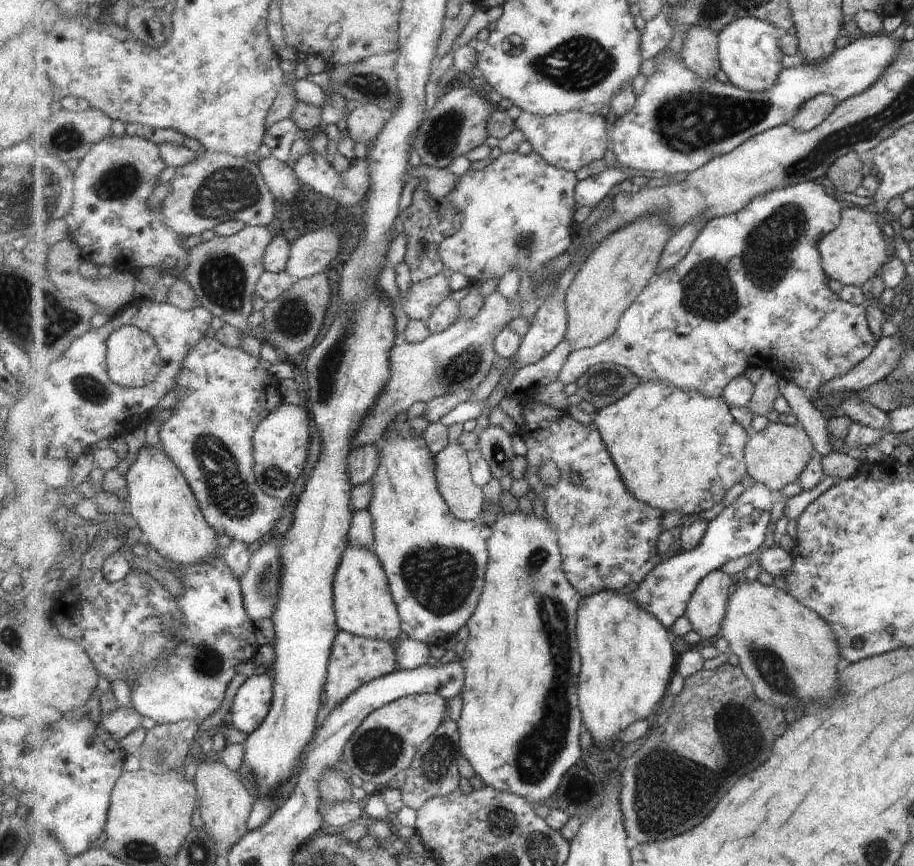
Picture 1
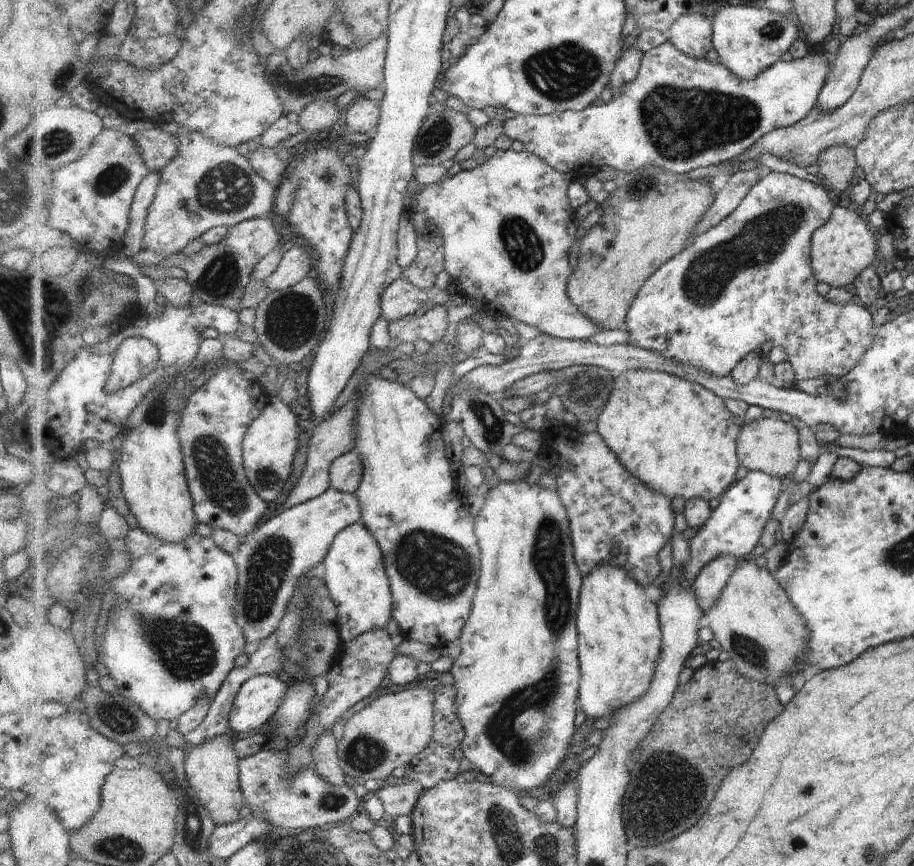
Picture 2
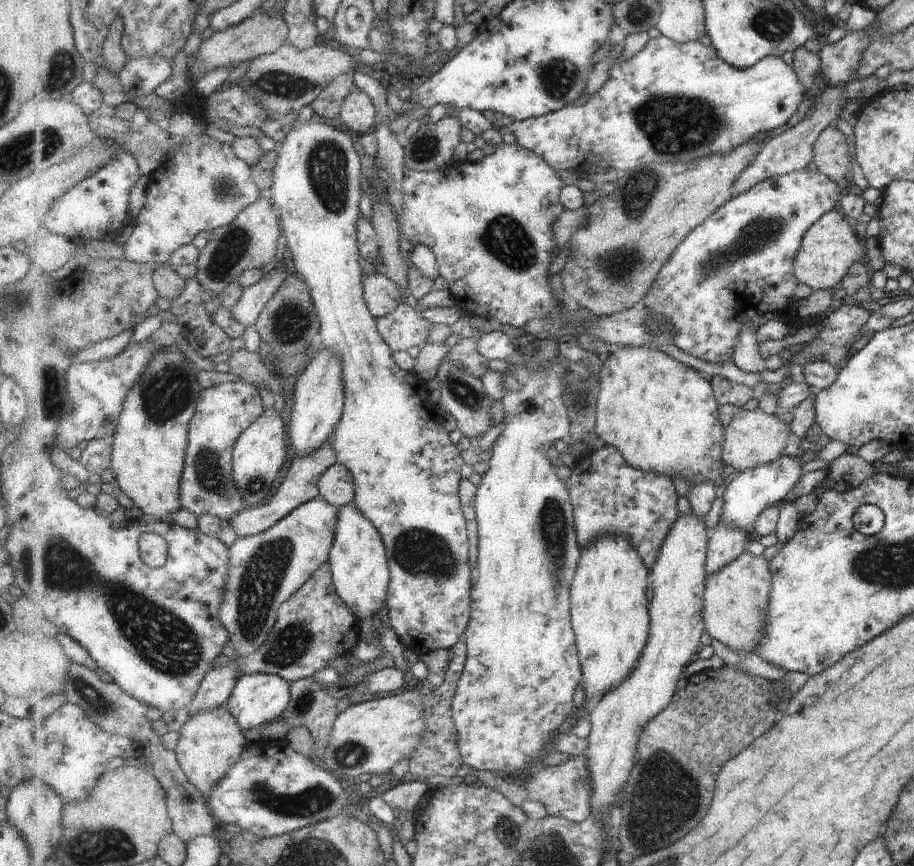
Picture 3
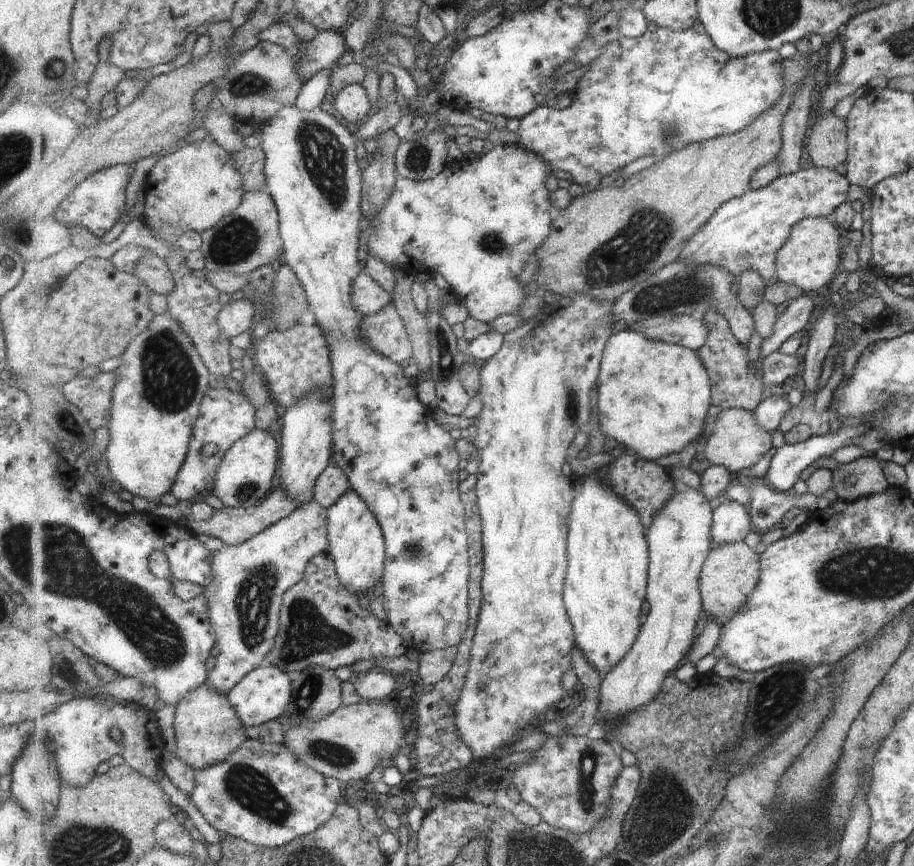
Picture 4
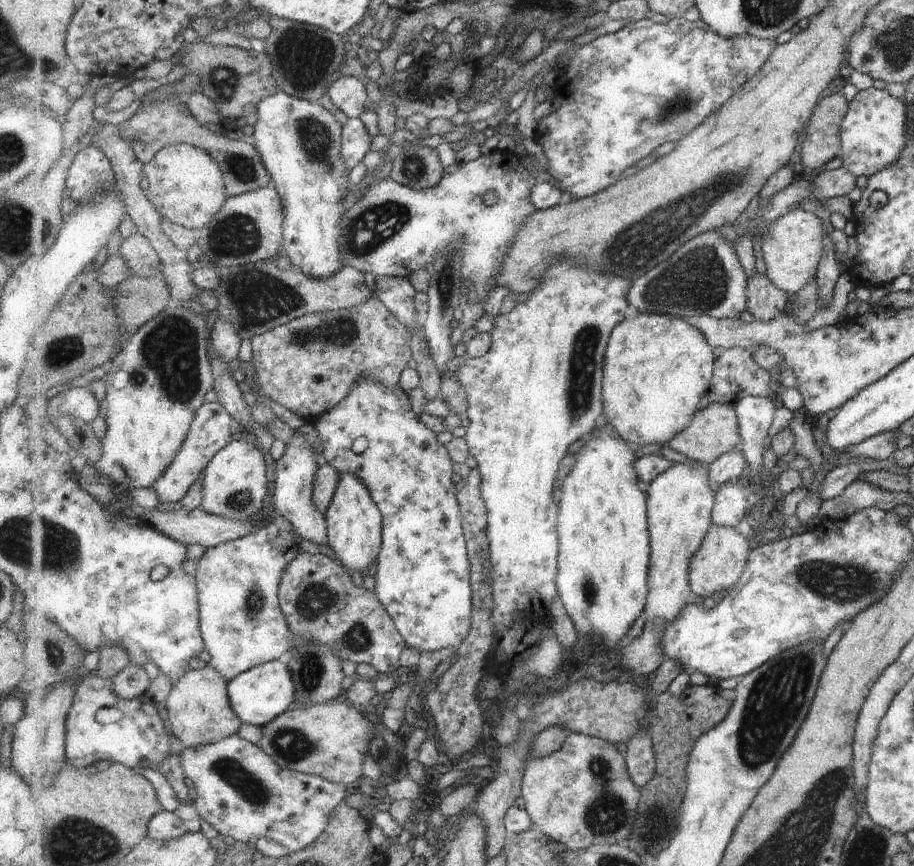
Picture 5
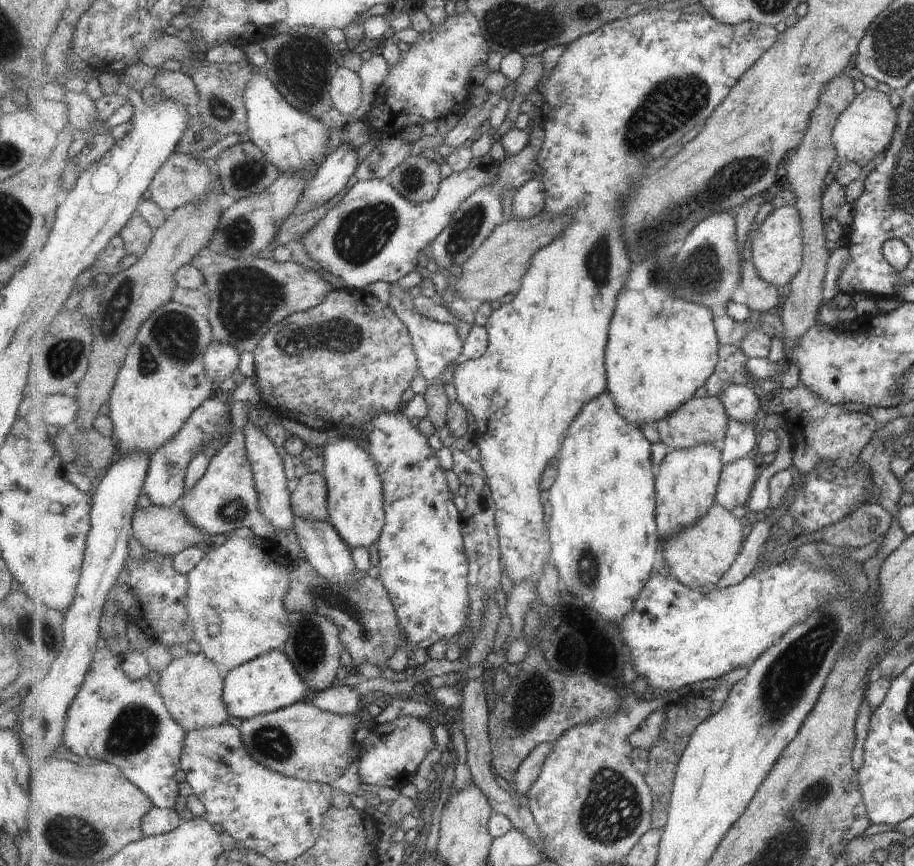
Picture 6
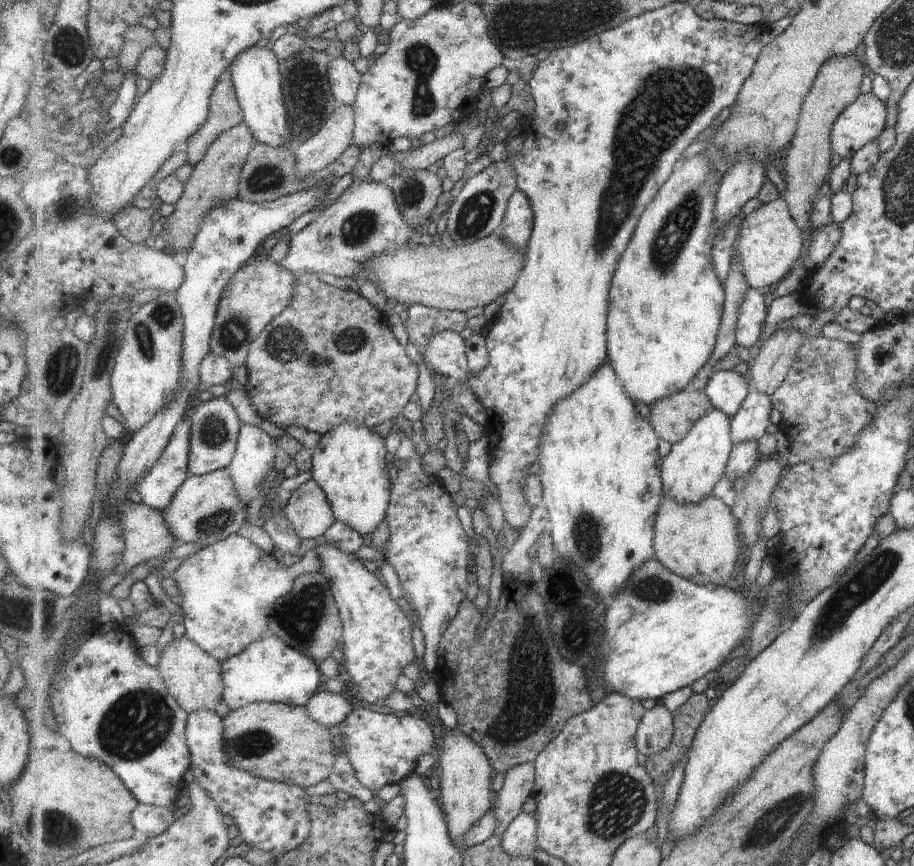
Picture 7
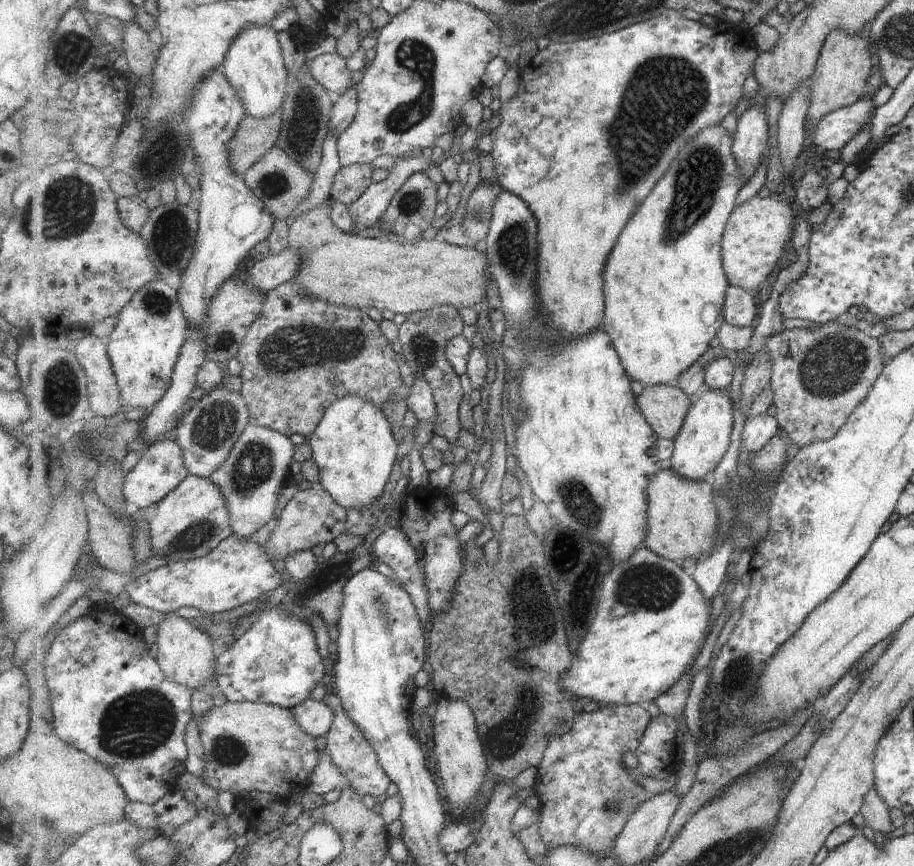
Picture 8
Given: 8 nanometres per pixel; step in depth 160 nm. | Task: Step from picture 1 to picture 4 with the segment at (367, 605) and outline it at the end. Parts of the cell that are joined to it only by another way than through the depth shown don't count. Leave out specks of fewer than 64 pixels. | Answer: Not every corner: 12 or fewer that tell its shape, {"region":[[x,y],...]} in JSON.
{"region":[[351,490],[328,509],[330,548],[355,595],[386,569],[386,538]]}

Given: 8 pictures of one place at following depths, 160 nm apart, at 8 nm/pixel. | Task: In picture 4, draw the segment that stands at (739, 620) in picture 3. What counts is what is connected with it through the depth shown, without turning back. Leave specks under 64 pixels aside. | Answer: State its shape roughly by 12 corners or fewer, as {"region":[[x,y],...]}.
{"region":[[715,545],[700,585],[723,628],[760,581],[760,550]]}

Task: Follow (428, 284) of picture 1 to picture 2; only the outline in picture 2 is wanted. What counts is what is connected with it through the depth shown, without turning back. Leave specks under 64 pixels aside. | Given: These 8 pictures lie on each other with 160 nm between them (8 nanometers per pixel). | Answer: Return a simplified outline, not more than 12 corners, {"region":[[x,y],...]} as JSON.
{"region":[[408,278],[382,296],[382,316],[407,318],[425,306],[447,304],[437,286],[419,288]]}

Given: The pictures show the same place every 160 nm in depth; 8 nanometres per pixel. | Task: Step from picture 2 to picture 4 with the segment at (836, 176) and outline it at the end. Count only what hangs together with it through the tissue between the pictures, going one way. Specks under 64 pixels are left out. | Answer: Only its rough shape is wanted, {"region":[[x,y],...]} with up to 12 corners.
{"region":[[816,118],[805,144],[815,166],[845,162],[845,120]]}

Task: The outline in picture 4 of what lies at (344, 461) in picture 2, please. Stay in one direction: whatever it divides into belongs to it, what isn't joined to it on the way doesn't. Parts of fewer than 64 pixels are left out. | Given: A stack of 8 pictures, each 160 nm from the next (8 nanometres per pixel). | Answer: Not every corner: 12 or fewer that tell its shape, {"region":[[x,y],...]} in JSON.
{"region":[[330,464],[316,482],[314,499],[330,509],[353,490],[345,471]]}

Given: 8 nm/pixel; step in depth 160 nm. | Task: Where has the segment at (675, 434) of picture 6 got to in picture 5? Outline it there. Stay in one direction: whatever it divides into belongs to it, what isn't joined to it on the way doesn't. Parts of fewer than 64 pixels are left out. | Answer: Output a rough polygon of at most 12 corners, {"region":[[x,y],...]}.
{"region":[[705,402],[668,444],[709,466],[743,449],[734,406]]}

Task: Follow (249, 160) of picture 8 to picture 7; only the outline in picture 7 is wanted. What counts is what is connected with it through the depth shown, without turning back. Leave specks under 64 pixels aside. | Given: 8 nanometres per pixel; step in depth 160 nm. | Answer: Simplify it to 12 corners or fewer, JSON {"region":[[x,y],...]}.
{"region":[[244,122],[193,169],[155,238],[188,253],[213,209],[239,197],[257,139]]}

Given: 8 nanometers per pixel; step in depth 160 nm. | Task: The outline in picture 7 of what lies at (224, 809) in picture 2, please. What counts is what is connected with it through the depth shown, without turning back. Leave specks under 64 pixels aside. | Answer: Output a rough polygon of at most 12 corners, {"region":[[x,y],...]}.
{"region":[[178,636],[158,667],[189,713],[224,701],[222,661]]}

